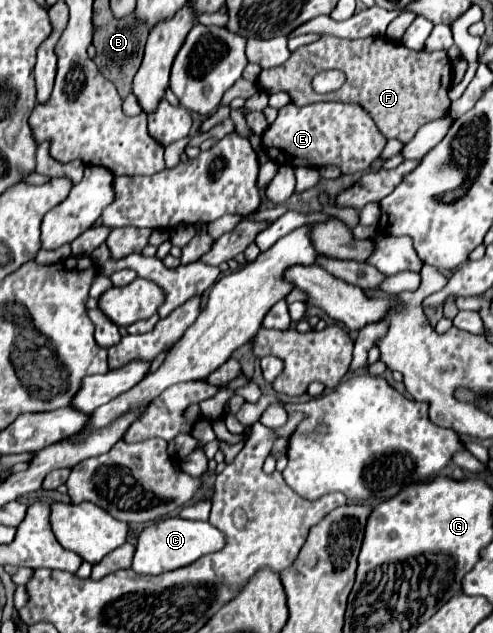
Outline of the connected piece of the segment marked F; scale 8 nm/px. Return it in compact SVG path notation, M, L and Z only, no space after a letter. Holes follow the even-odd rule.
M321 35L315 43L303 45L291 53L291 57L273 69L261 71L261 89L271 95L277 91L287 91L291 101L297 105L309 105L317 101L343 101L361 105L377 129L387 139L399 139L409 143L421 125L441 119L449 107L449 87L451 87L451 59L447 51L411 51L401 43L391 43L383 37L367 39L339 39L331 35ZM327 69L339 69L347 75L341 89L329 95L319 95L311 87L311 79Z

